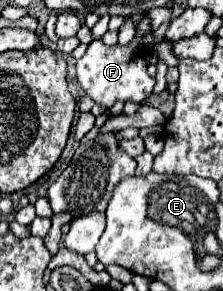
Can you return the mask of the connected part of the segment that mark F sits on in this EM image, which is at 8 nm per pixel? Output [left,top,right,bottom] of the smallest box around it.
[75,16,155,108]

